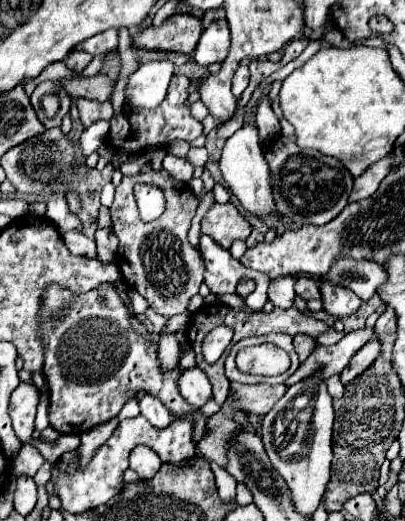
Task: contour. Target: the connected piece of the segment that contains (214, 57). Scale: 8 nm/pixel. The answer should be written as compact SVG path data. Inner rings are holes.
M218 19L204 29L198 47L194 51L194 59L200 65L222 63L228 55L228 49L230 49L230 27L226 19Z

